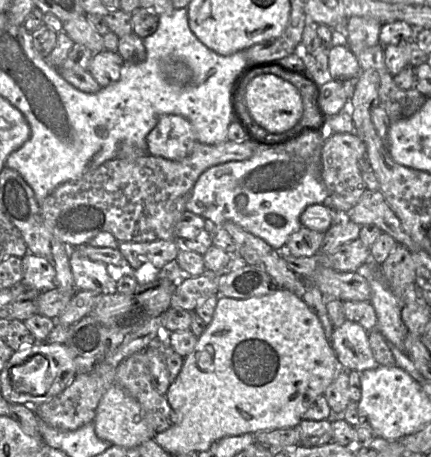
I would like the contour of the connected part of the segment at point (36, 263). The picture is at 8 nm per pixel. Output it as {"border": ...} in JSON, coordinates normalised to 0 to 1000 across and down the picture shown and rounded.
{"border":[[[65,551],[51,565],[51,575],[51,619],[67,632],[107,639],[132,630],[128,589],[104,565]]]}

